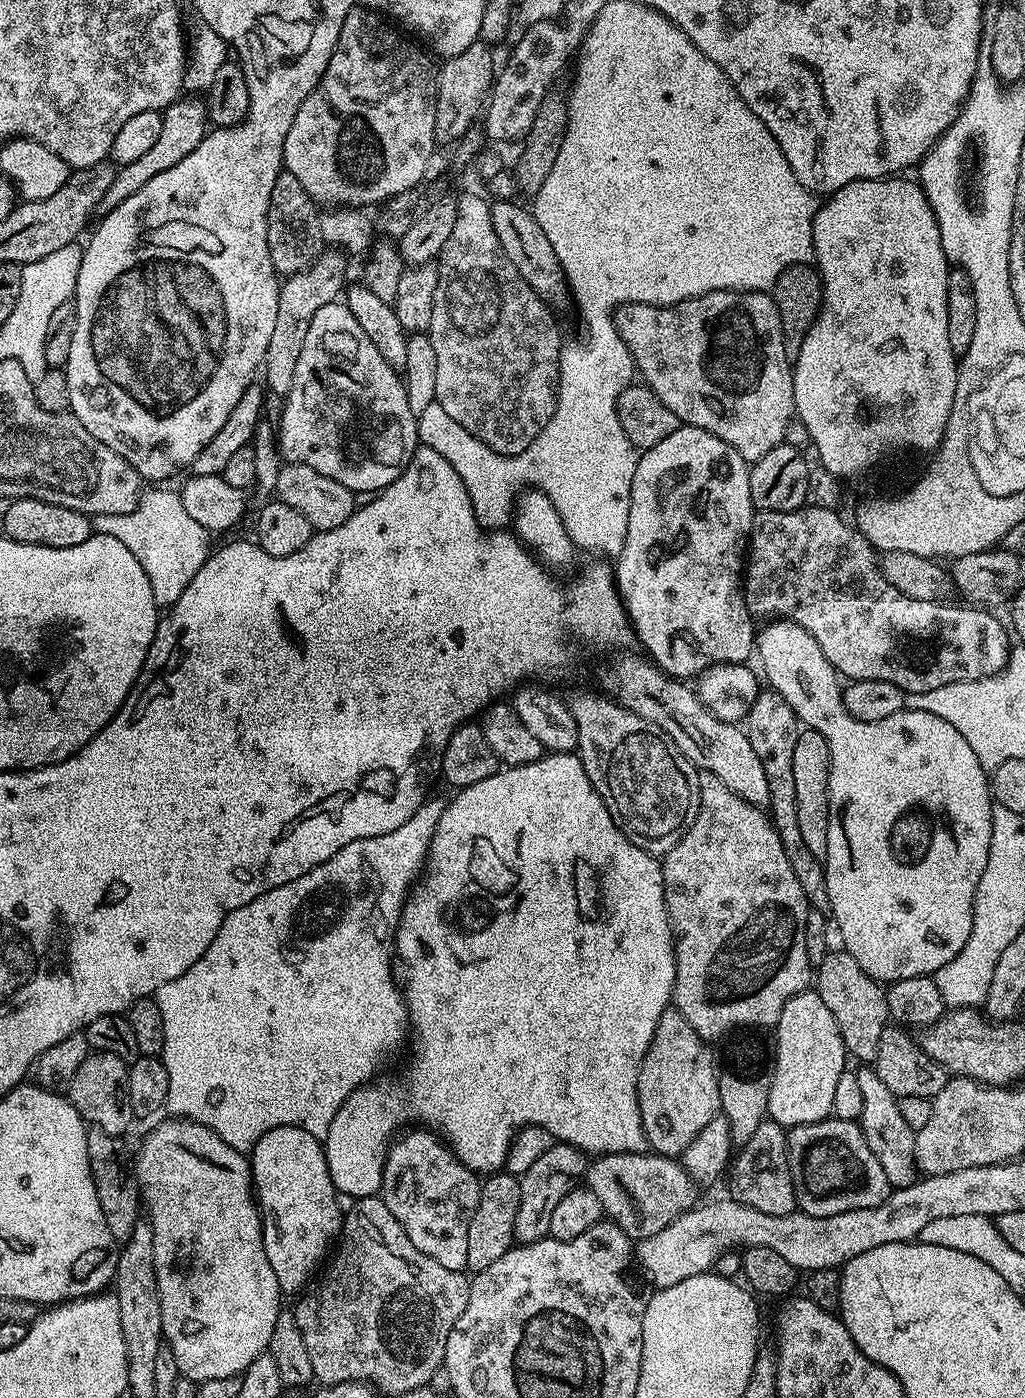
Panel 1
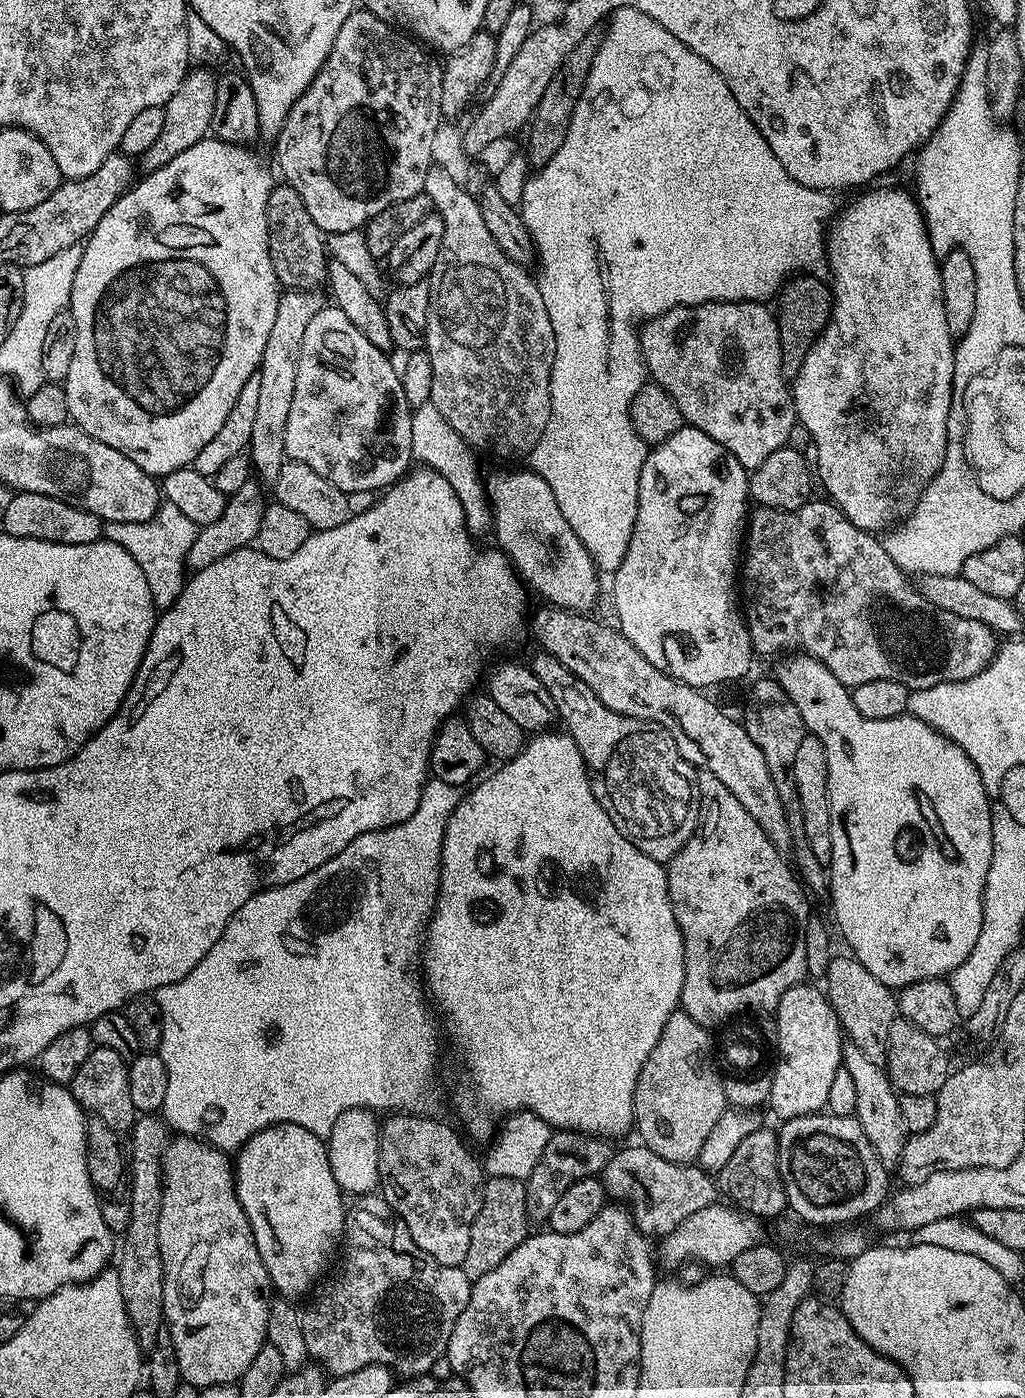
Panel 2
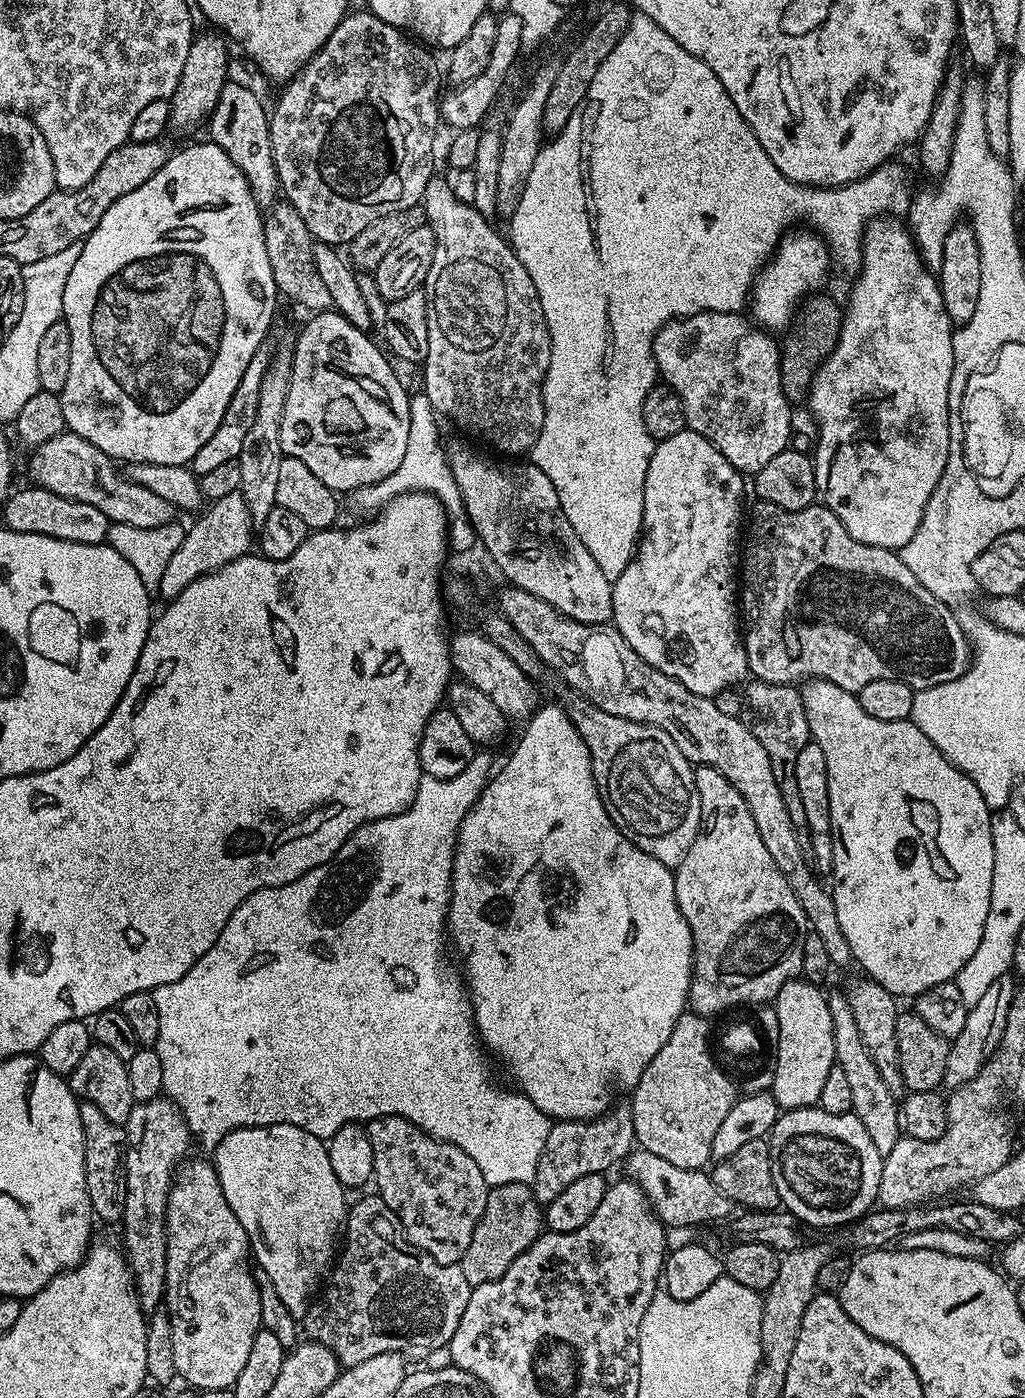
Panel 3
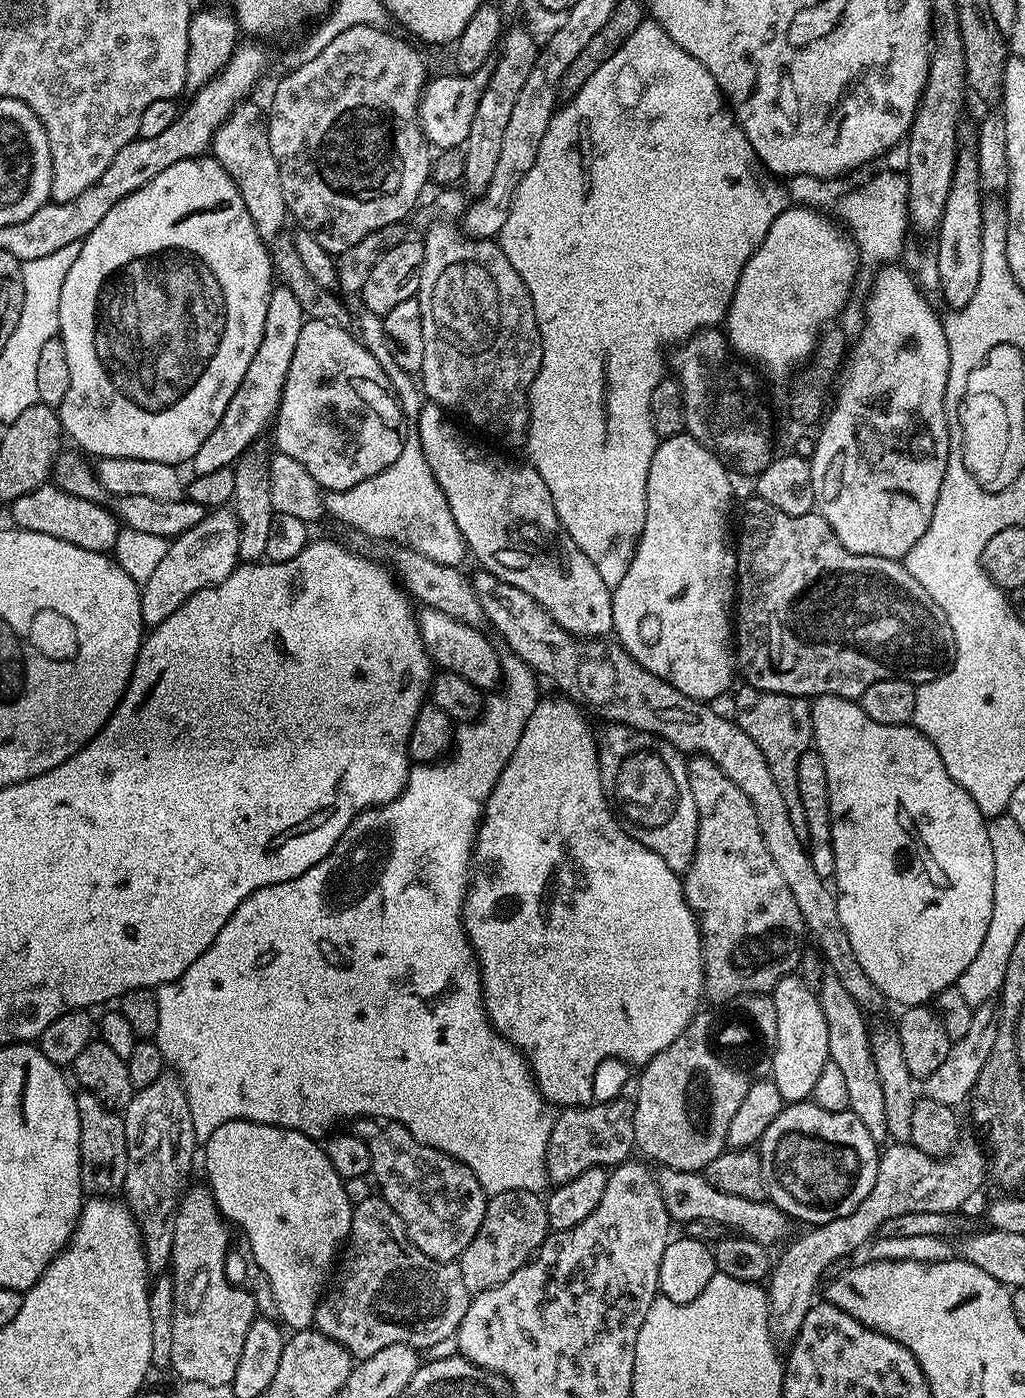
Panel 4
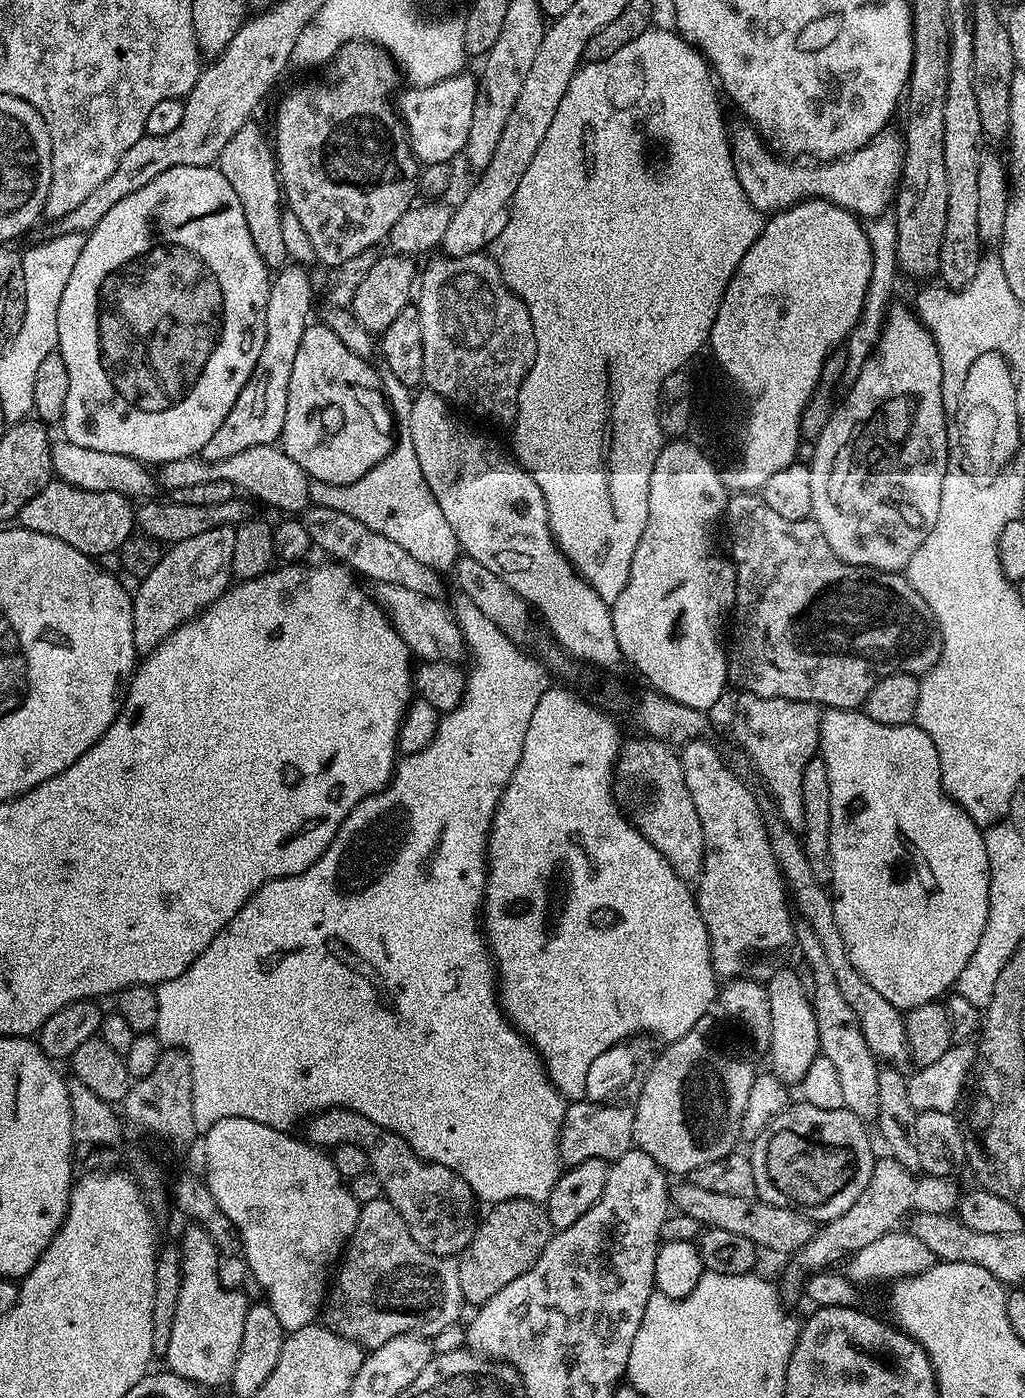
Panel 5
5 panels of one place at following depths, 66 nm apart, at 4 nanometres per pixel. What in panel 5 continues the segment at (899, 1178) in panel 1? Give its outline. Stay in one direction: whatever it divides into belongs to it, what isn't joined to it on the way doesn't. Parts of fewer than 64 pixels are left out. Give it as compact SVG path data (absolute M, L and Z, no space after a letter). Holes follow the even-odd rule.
M800 922L796 925L796 948L804 955L803 963L812 971L814 990L810 993L814 1018L818 1022L818 1038L820 1039L820 1055L830 1058L830 1063L838 1072L842 1085L842 1102L849 1112L865 1122L875 1121L878 1114L878 1074L881 1065L876 1055L866 1046L866 1038L862 1038L862 1030L858 1022L858 1014L850 1010L846 998L838 991L838 982L834 982L834 973L830 971L830 962L822 954L822 942L810 930L810 926Z

